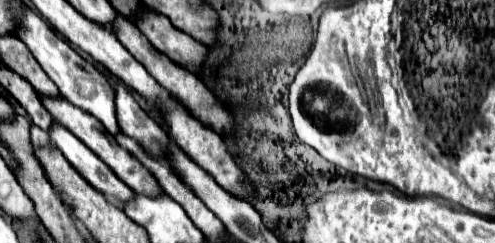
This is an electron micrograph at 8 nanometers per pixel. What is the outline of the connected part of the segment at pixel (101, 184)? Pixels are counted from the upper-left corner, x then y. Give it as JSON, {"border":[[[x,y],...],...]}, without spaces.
{"border":[[[56,121],[50,127],[50,141],[62,151],[62,155],[74,165],[74,169],[100,193],[112,195],[116,201],[128,201],[132,197],[132,189],[128,185],[124,185],[114,173],[112,169],[106,167],[106,163],[102,159],[98,159],[98,155],[94,155],[90,149],[86,149],[86,145],[82,145],[78,141],[78,137],[74,137],[66,127],[58,125]]]}

